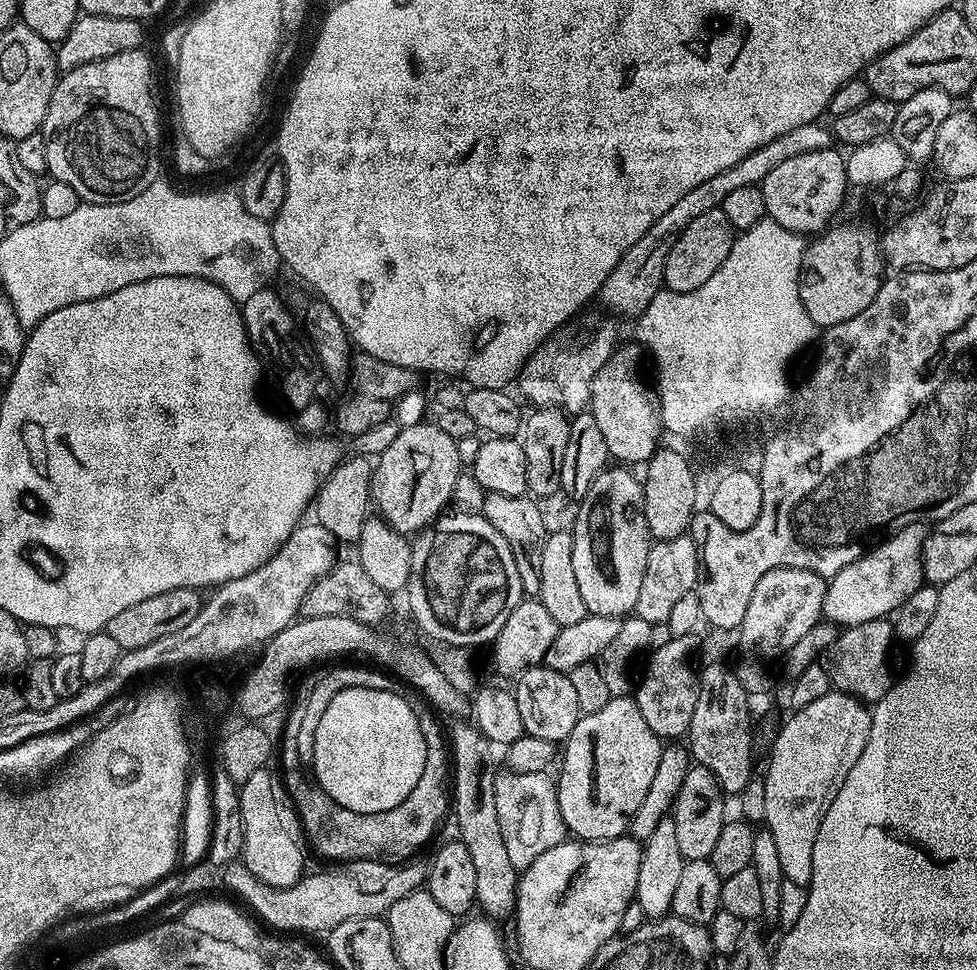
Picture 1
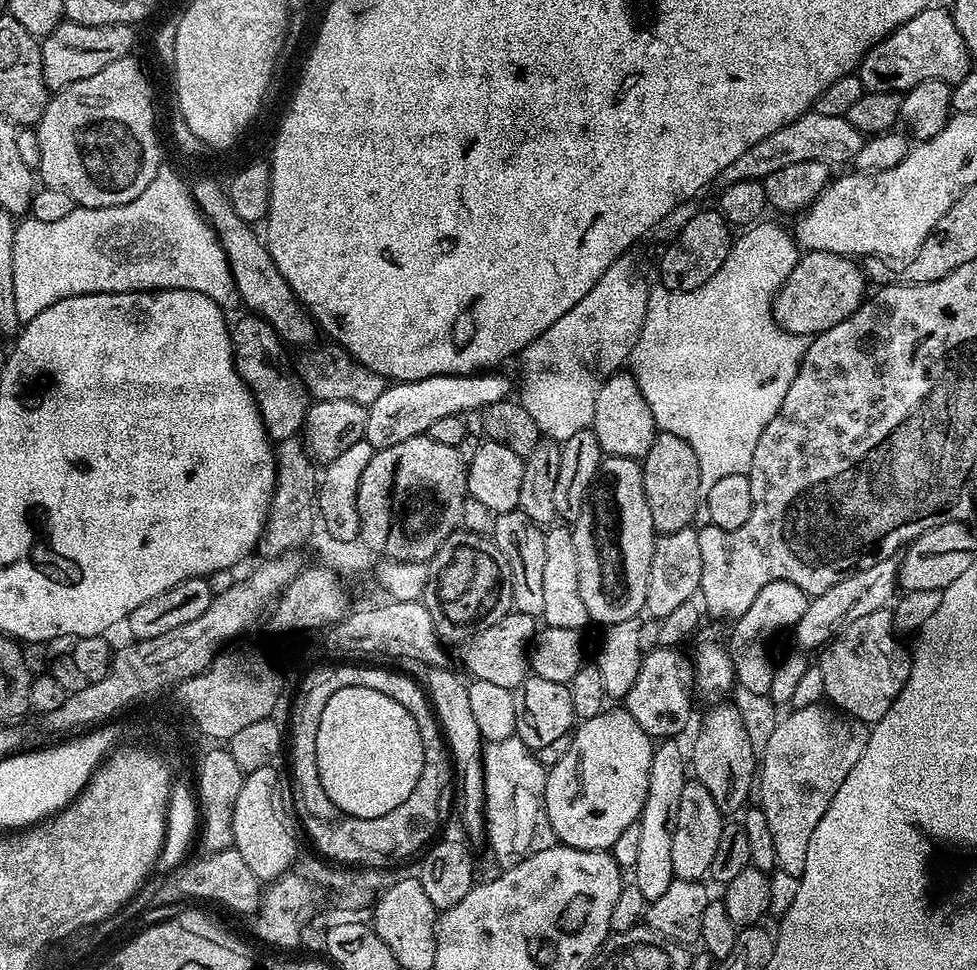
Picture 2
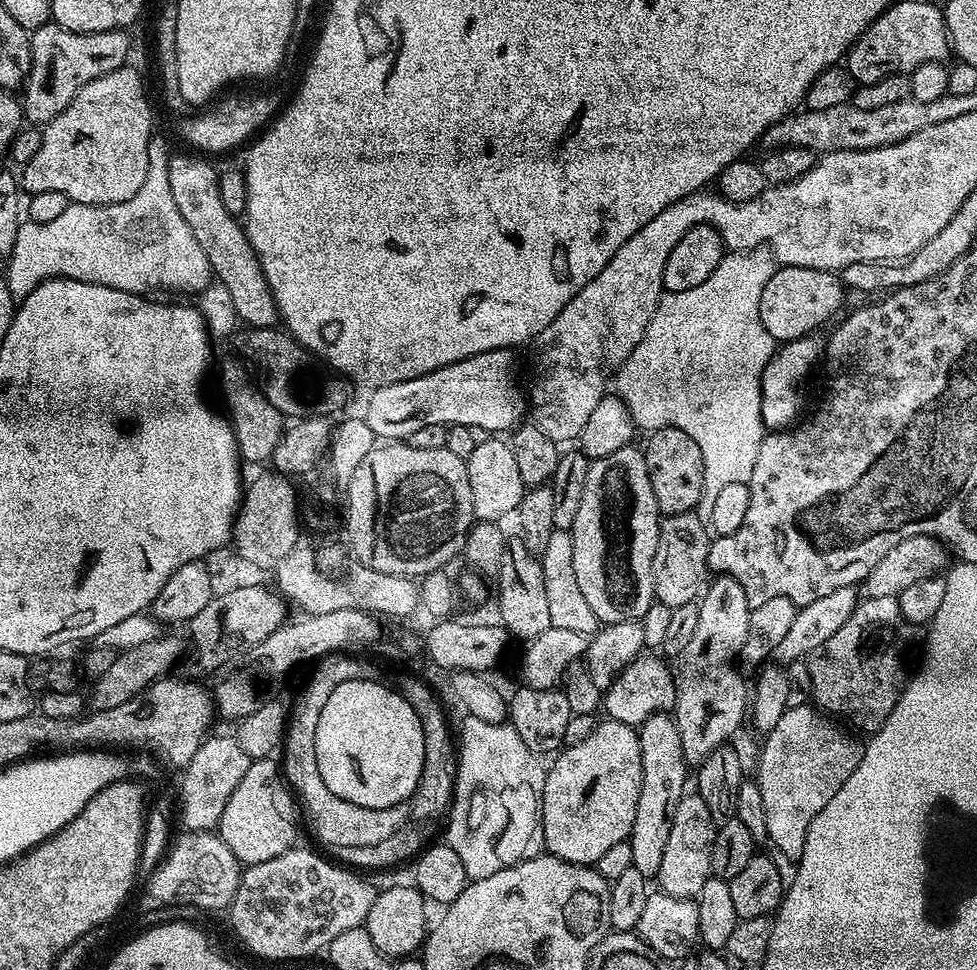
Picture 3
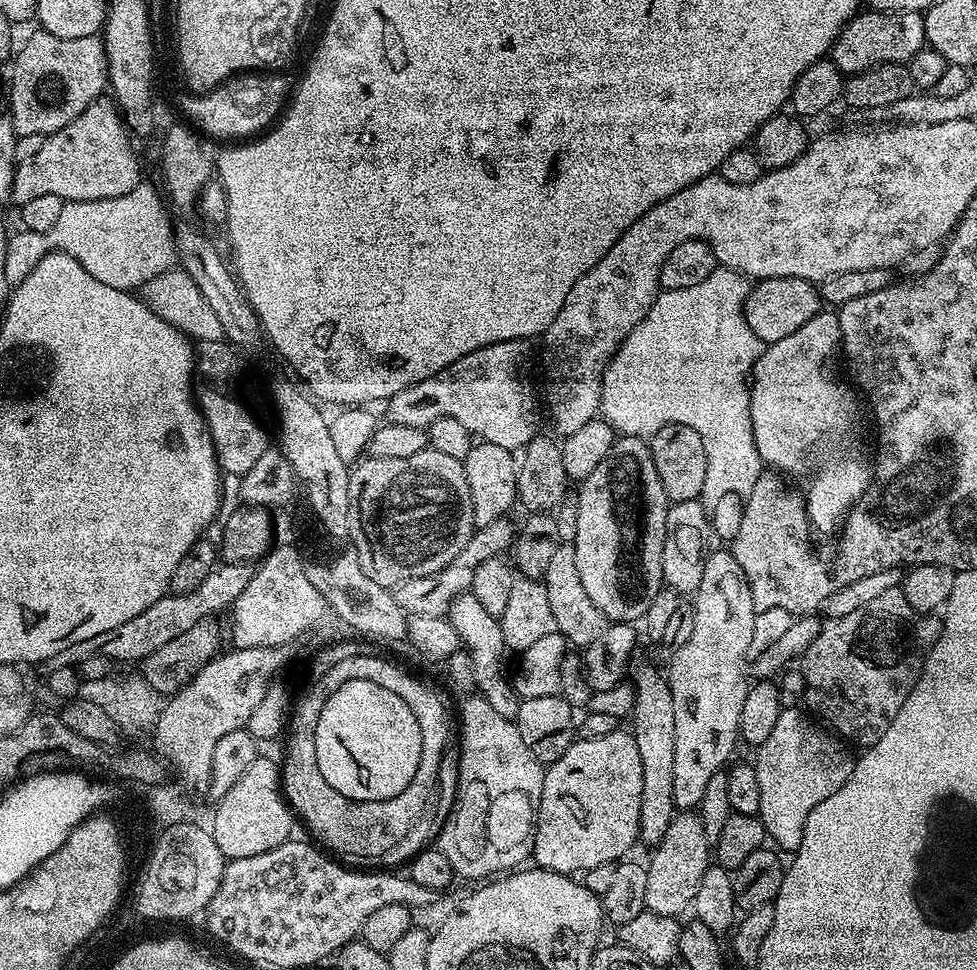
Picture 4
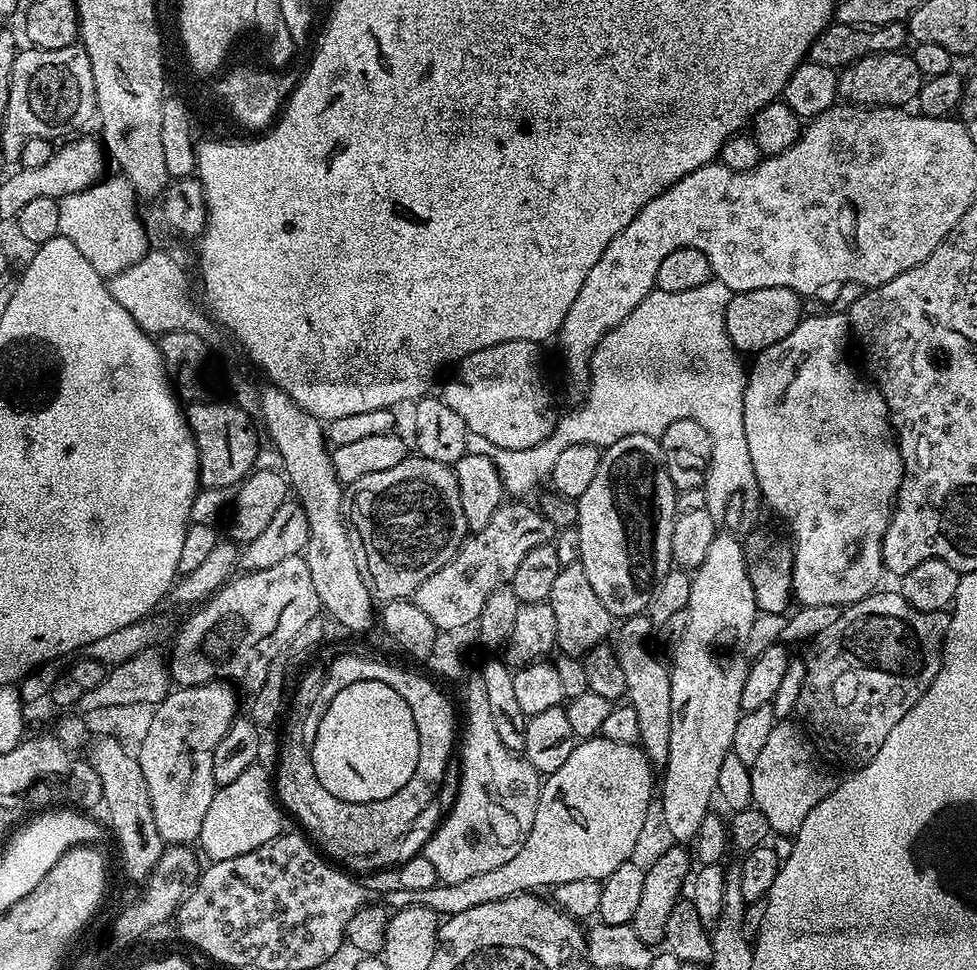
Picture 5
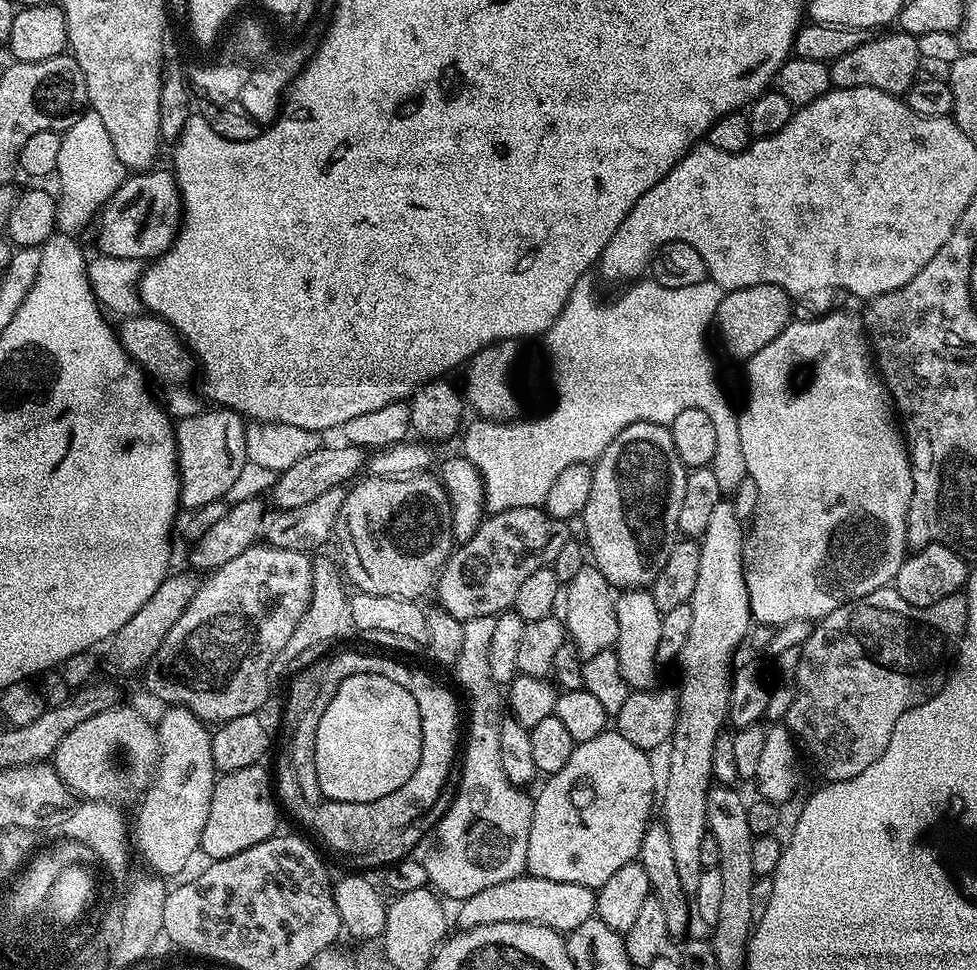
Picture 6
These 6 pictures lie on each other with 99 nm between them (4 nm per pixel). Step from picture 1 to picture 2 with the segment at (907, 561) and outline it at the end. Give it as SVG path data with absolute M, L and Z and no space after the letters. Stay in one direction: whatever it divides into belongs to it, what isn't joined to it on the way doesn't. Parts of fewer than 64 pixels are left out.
M895 559L879 560L866 570L850 574L838 582L838 586L830 586L830 590L822 595L811 597L806 614L802 614L794 629L795 647L800 650L823 649L847 624L858 622L858 618L866 618L866 614L874 614L874 610L885 607L889 603L887 600L891 601L898 592L897 567Z

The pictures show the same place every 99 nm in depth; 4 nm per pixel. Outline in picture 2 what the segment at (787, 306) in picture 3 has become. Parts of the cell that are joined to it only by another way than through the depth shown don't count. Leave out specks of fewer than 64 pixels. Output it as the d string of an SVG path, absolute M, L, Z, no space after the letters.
M804 252L800 261L790 270L786 282L772 299L772 313L790 334L817 336L819 332L838 326L866 299L866 273L853 257L839 256L833 252Z

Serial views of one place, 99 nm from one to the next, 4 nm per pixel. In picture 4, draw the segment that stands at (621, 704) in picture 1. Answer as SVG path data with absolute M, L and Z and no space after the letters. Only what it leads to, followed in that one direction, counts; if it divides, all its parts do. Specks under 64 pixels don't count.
M617 730L606 734L602 738L590 738L589 740L573 739L571 746L554 763L547 765L544 774L544 785L540 795L540 811L536 814L536 837L532 847L531 859L535 867L545 868L551 872L562 872L565 874L583 874L589 872L594 866L603 864L616 864L623 861L628 851L640 840L640 815L642 814L642 758L638 755L638 746L634 742L631 731Z

